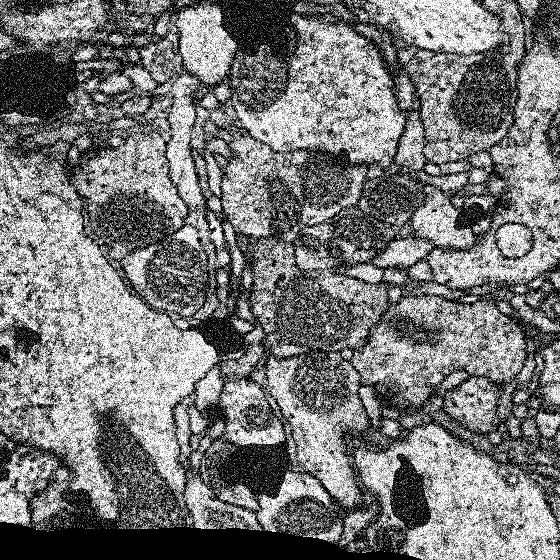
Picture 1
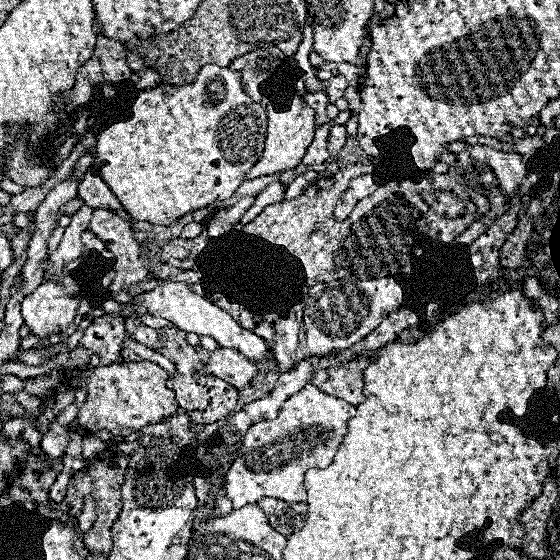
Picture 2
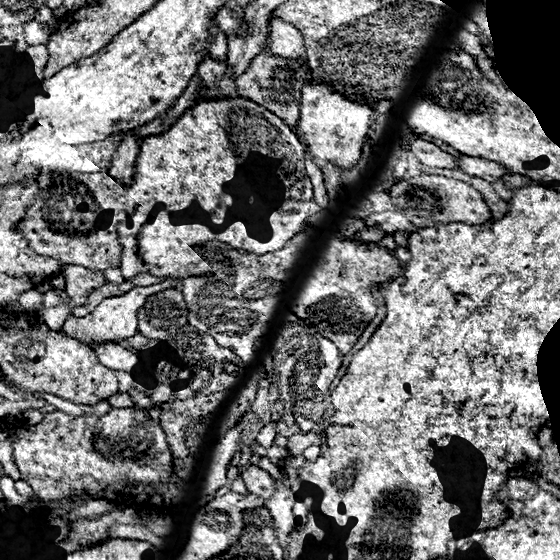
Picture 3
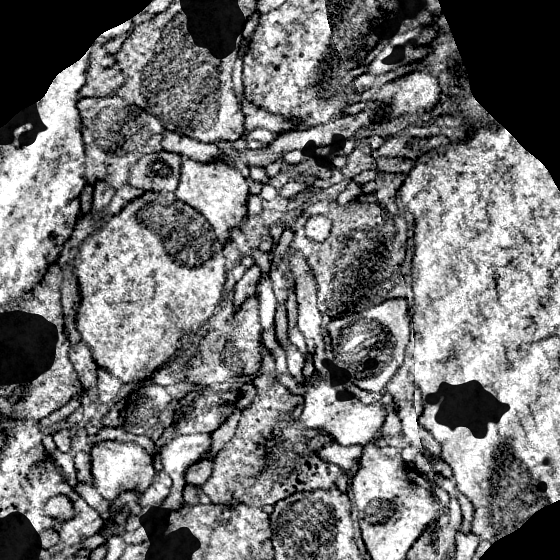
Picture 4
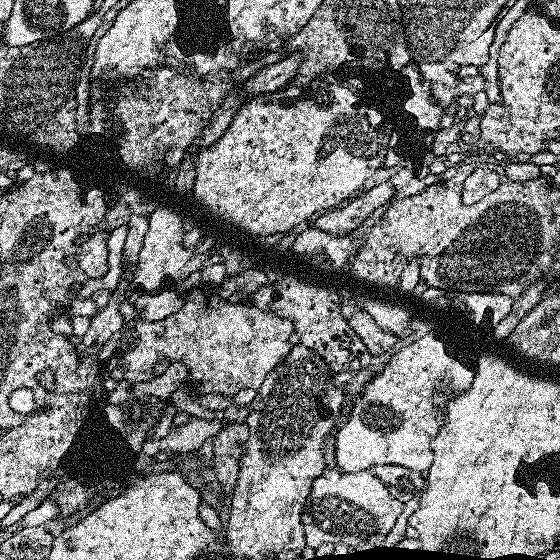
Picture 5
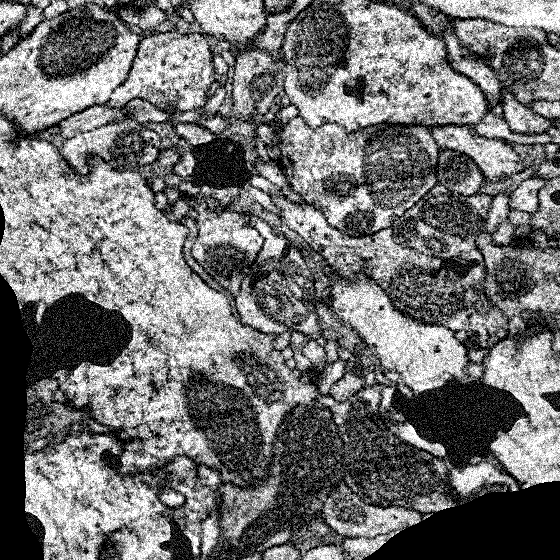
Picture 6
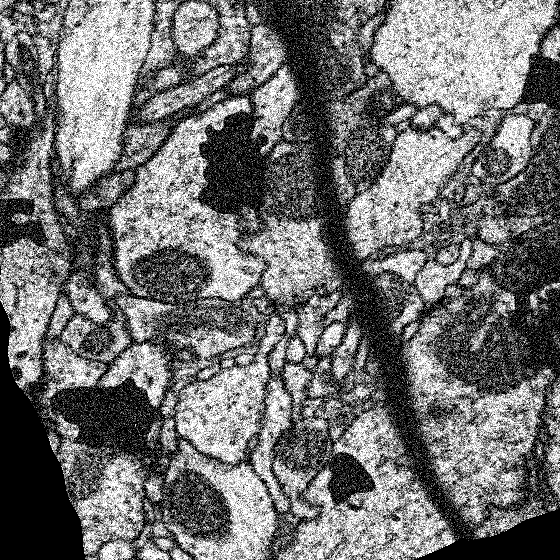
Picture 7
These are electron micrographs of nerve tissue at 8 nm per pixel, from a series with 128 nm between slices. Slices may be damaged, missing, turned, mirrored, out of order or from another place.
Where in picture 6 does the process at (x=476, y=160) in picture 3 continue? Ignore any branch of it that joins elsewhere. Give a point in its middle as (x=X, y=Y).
(x=93, y=118)

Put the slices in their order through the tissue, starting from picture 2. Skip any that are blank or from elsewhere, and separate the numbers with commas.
2, 5, 4, 1, 3, 6, 7

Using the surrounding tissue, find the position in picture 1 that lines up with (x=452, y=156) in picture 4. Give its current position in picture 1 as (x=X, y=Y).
(x=6, y=193)

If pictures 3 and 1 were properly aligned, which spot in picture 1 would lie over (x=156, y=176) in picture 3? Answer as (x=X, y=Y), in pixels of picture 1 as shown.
(x=370, y=82)

